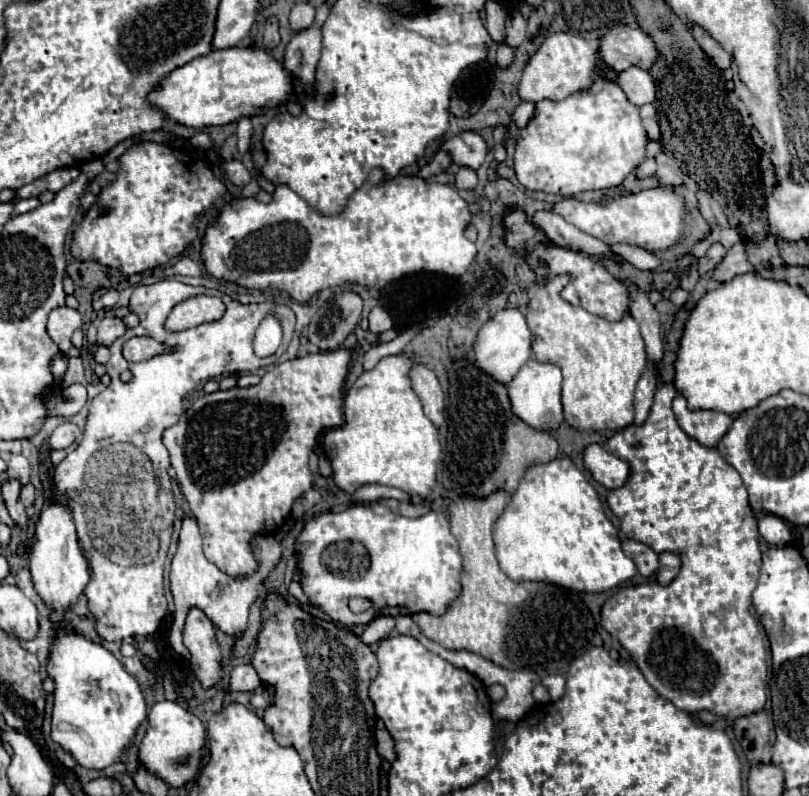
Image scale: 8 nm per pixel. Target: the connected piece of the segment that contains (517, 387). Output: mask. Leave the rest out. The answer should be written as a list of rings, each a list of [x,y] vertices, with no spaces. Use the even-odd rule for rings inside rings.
[[[527,361],[519,373],[509,383],[511,409],[519,415],[527,425],[535,429],[551,431],[563,423],[563,407],[561,407],[561,369],[555,363]]]

